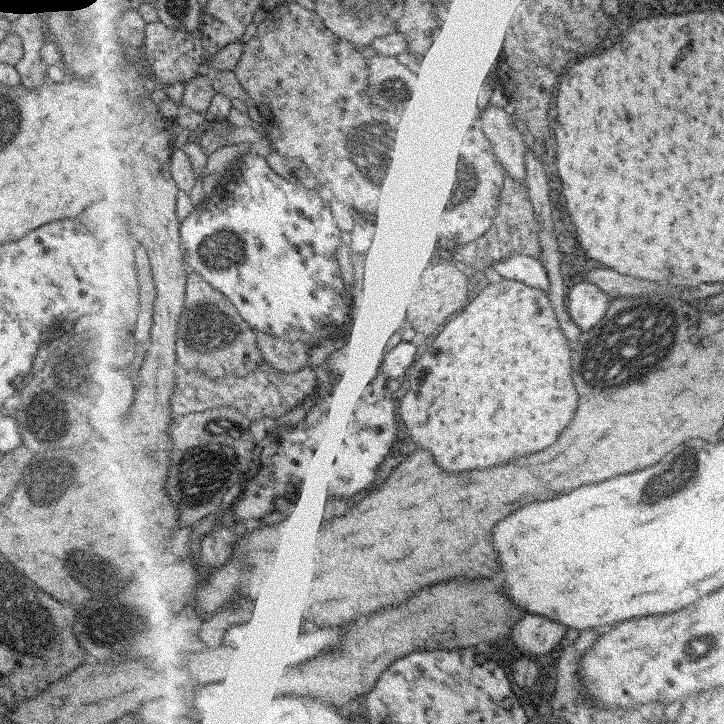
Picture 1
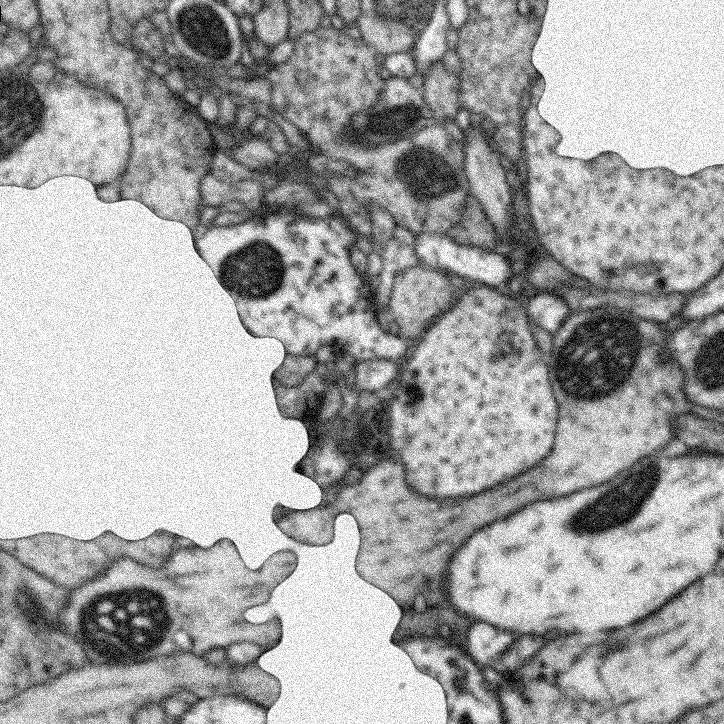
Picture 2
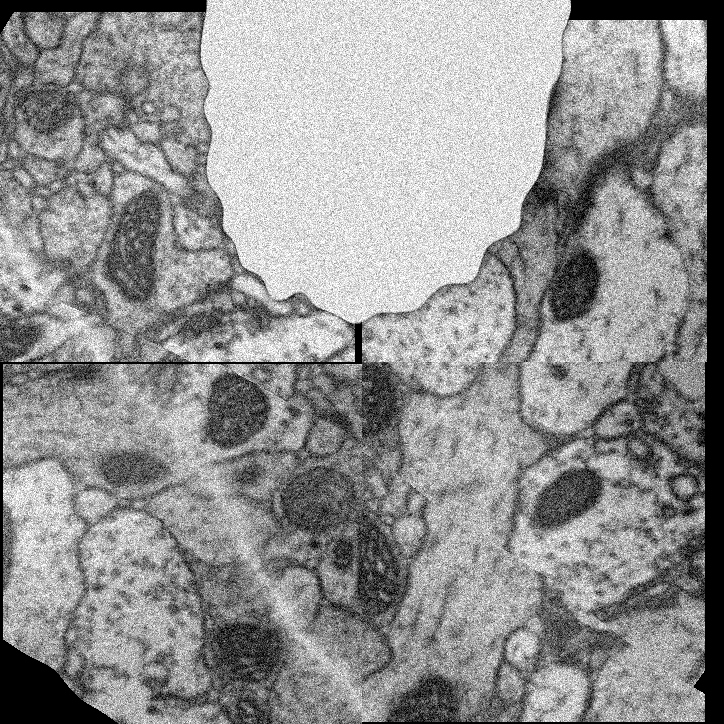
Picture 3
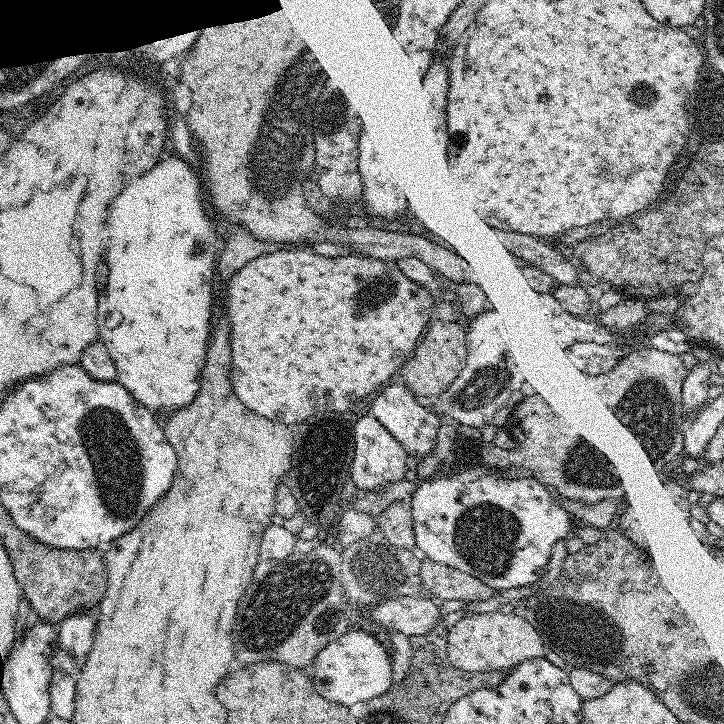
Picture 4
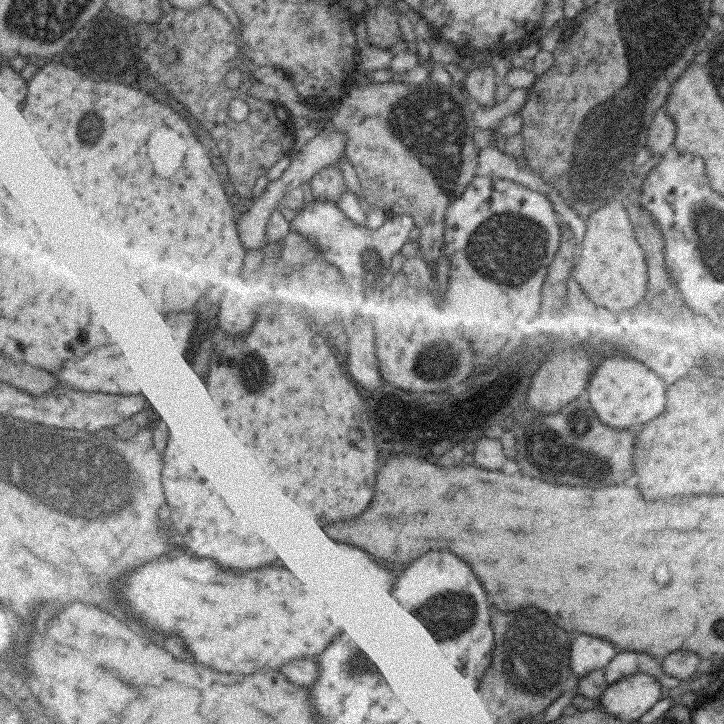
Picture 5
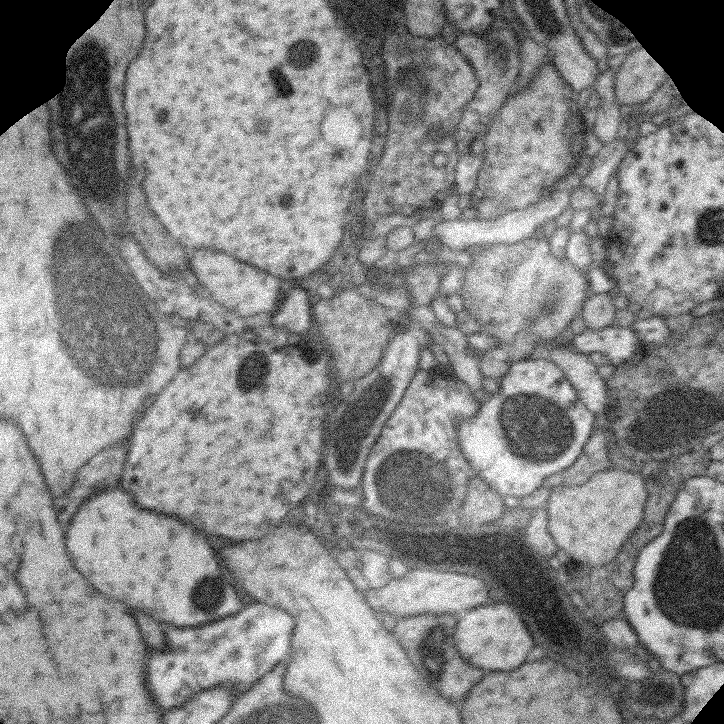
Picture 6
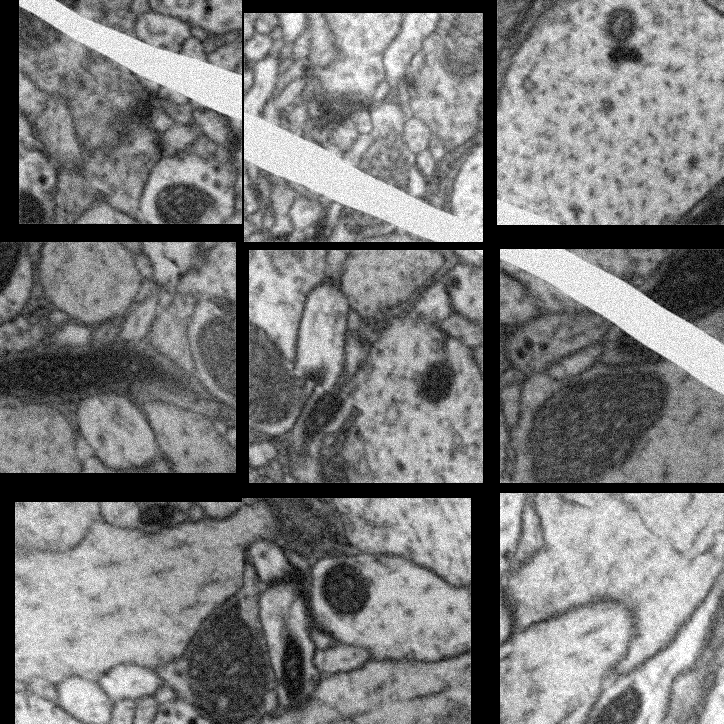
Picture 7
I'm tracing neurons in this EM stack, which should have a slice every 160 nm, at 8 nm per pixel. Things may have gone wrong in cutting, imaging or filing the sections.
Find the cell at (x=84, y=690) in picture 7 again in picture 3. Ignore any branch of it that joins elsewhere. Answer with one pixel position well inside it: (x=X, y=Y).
(x=556, y=700)

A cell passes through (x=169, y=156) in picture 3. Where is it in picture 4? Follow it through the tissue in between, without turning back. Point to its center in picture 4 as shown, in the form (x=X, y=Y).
(x=631, y=312)

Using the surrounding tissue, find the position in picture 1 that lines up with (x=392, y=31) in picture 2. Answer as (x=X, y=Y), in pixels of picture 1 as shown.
(x=354, y=8)

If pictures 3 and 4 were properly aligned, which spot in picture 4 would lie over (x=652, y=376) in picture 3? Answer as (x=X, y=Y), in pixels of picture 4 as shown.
(x=84, y=290)

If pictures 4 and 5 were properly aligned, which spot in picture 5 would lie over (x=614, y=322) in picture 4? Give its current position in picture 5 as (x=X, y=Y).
(x=311, y=153)

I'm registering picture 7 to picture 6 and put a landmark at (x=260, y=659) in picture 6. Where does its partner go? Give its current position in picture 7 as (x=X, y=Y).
(x=278, y=602)

